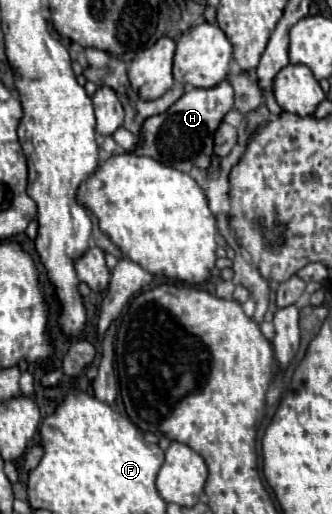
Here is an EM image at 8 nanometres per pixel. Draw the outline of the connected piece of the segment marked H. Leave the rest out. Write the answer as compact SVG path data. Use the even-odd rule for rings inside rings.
M220 81L212 89L194 87L186 91L166 113L148 117L148 121L144 121L144 127L142 127L144 145L136 147L134 153L148 155L184 173L188 173L194 167L198 169L208 167L210 157L212 157L214 133L218 125L222 123L224 115L232 109L232 103L234 103L234 91L228 81Z

